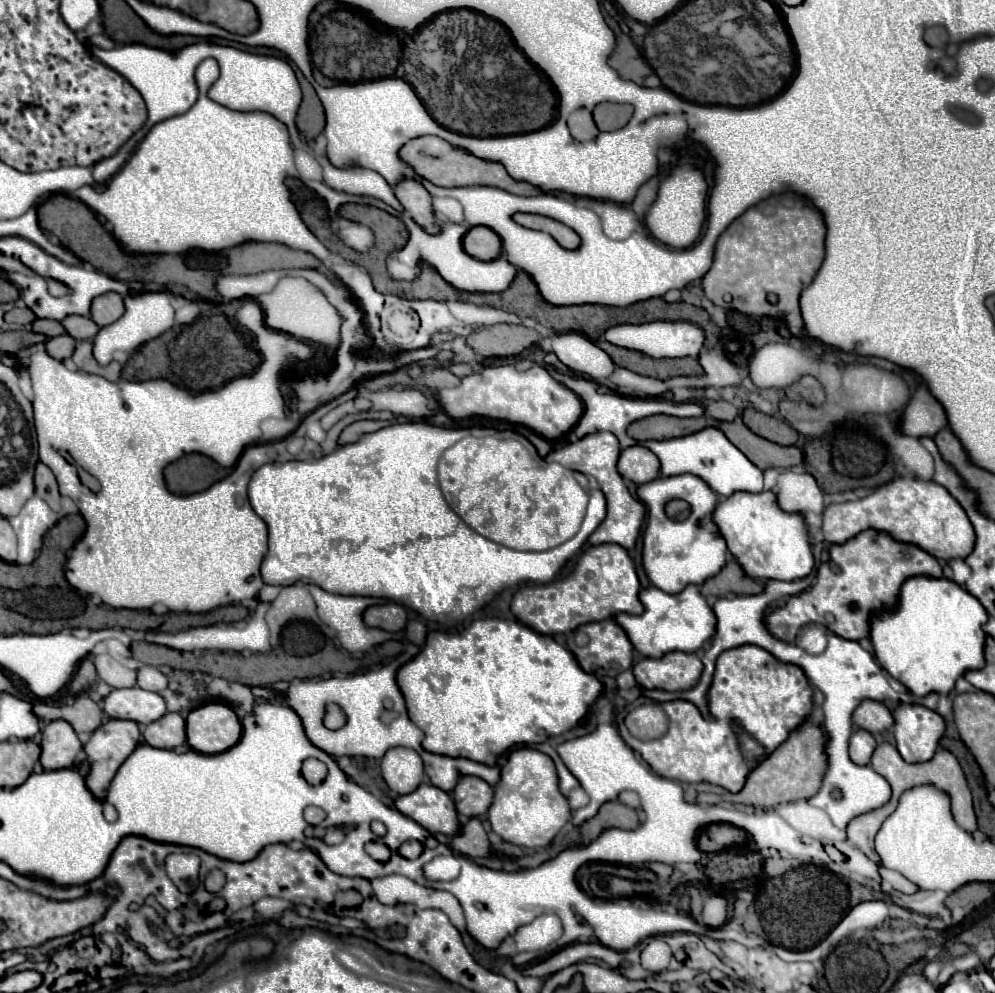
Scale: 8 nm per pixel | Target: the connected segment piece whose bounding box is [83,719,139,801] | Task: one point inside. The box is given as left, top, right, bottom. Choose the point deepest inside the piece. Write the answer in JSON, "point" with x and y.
{"point":[112,743]}

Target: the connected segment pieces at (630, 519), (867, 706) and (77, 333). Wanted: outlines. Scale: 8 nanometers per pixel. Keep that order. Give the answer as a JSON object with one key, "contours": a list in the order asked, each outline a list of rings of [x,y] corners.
{"contours":[[[[595,433],[595,435],[587,435],[575,443],[565,443],[557,449],[553,449],[545,461],[547,463],[561,463],[563,467],[571,469],[571,471],[581,471],[583,475],[591,475],[597,479],[599,483],[599,489],[603,491],[605,495],[605,501],[607,501],[607,517],[603,519],[603,523],[595,529],[595,533],[587,539],[587,545],[589,543],[617,543],[621,547],[625,547],[627,551],[635,547],[635,541],[637,541],[637,535],[641,531],[641,525],[643,525],[643,519],[645,519],[645,505],[637,499],[631,497],[623,477],[617,473],[617,459],[619,459],[619,453],[621,453],[621,447],[619,447],[619,441],[613,433]]],[[[863,701],[853,713],[853,723],[875,735],[875,733],[881,733],[881,731],[893,727],[895,721],[893,721],[891,711],[883,703]]],[[[69,315],[61,321],[61,325],[65,327],[65,331],[77,339],[77,341],[85,341],[85,339],[93,339],[99,331],[99,327],[89,319],[89,317],[79,317],[79,315]]]]}

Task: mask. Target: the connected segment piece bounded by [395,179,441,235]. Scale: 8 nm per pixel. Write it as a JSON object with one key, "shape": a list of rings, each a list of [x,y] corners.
{"shape":[[[403,179],[395,187],[395,195],[401,201],[401,205],[405,207],[405,211],[411,215],[411,219],[419,227],[425,227],[425,231],[429,231],[429,235],[437,235],[437,231],[441,231],[441,223],[435,219],[435,213],[433,213],[431,195],[429,195],[429,191],[425,191],[425,187],[421,187],[421,183]]]}

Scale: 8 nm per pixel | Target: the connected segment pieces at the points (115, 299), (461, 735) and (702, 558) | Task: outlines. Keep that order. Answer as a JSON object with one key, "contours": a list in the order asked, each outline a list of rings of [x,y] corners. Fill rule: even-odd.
{"contours":[[[[117,293],[99,295],[99,297],[93,299],[93,303],[91,303],[91,319],[93,319],[99,327],[105,327],[105,325],[115,323],[115,321],[123,315],[123,311],[125,311],[123,299],[121,299],[121,295],[117,295]]],[[[475,619],[469,625],[469,633],[459,635],[429,633],[423,651],[399,669],[397,685],[405,697],[411,721],[425,733],[425,751],[465,757],[489,767],[515,745],[543,743],[551,735],[573,729],[587,717],[603,689],[593,675],[581,671],[575,657],[553,637],[541,635],[515,619]]],[[[695,475],[659,477],[639,485],[637,497],[647,505],[649,511],[647,527],[643,533],[643,567],[655,587],[663,589],[665,593],[679,593],[689,583],[701,585],[705,579],[721,571],[727,557],[727,545],[711,521],[717,497],[703,479]],[[673,499],[683,499],[691,505],[691,515],[685,521],[671,521],[667,517],[665,505]]]]}

